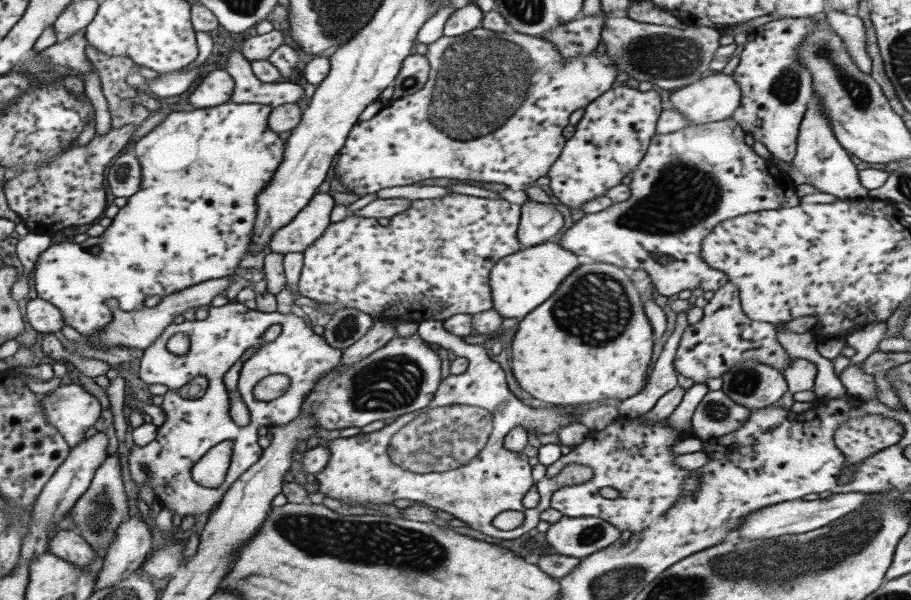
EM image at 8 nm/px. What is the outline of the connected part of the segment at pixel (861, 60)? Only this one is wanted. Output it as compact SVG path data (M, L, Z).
M825 8L829 29L833 30L846 46L854 65L865 74L870 74L871 62L865 53L865 30L858 16Z

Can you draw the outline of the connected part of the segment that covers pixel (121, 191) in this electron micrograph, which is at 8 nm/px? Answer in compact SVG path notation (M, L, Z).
M131 153L119 154L109 166L105 180L115 197L127 198L135 194L141 180L139 162Z

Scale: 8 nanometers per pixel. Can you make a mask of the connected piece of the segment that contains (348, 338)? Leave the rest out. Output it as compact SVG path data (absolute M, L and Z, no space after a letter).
M354 308L336 310L330 317L323 326L322 337L327 344L341 351L359 340L372 327L372 318Z

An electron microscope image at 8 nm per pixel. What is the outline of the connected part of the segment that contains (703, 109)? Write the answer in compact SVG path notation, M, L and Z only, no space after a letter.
M716 71L687 86L674 89L669 95L669 106L674 108L674 111L681 113L690 124L700 125L719 122L731 117L733 111L740 106L740 96L739 85L736 84L735 79L731 75Z

